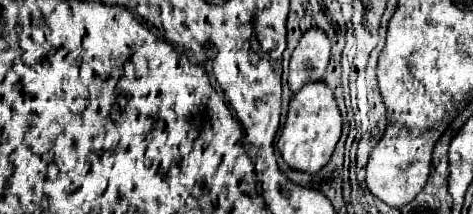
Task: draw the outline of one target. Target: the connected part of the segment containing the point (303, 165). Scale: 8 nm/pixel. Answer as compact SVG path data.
M312 82L292 96L286 124L278 140L278 148L290 168L316 174L330 160L340 136L342 136L342 116L332 90L324 82Z

